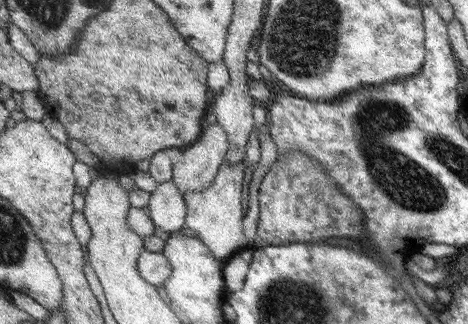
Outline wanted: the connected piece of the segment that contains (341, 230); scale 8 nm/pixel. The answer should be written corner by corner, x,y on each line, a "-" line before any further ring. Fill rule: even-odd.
299,151
277,153
277,159
271,165
268,173
261,181
259,190
259,221
257,221
257,236
267,241
270,246
277,243
305,243
313,239
325,239
325,237
357,237
367,235
365,223
361,223
363,215
361,209
357,209
341,191
335,187
335,183
329,179
329,175
323,171
319,163
315,163
311,157

